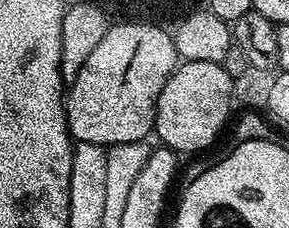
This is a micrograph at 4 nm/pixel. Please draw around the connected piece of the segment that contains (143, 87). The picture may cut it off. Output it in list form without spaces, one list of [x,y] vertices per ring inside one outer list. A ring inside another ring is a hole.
[[[121,22],[113,23],[106,30],[106,38],[98,42],[97,48],[90,53],[90,58],[86,58],[82,70],[78,70],[67,89],[64,111],[73,141],[105,146],[147,141],[156,127],[158,96],[162,94],[162,88],[177,66],[176,47],[168,43],[168,37],[157,23],[152,28],[145,28],[142,22],[135,27],[127,27]]]

